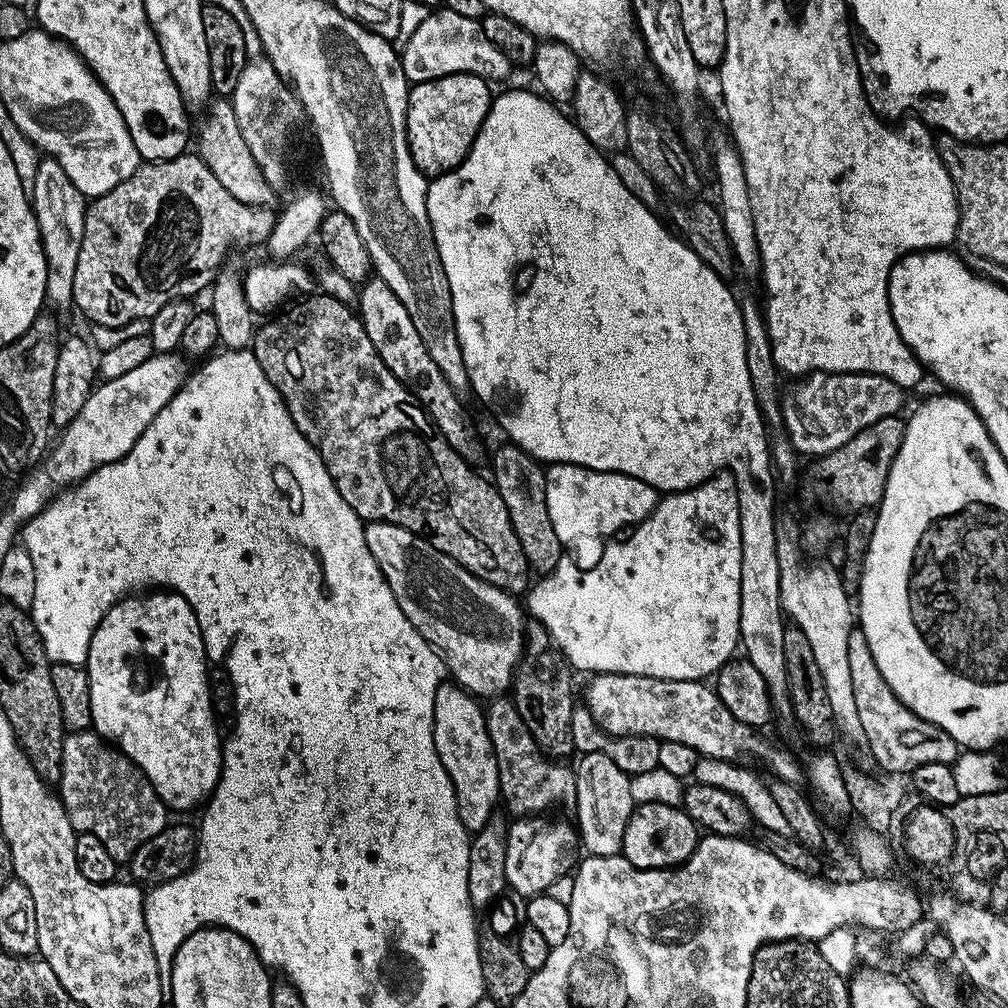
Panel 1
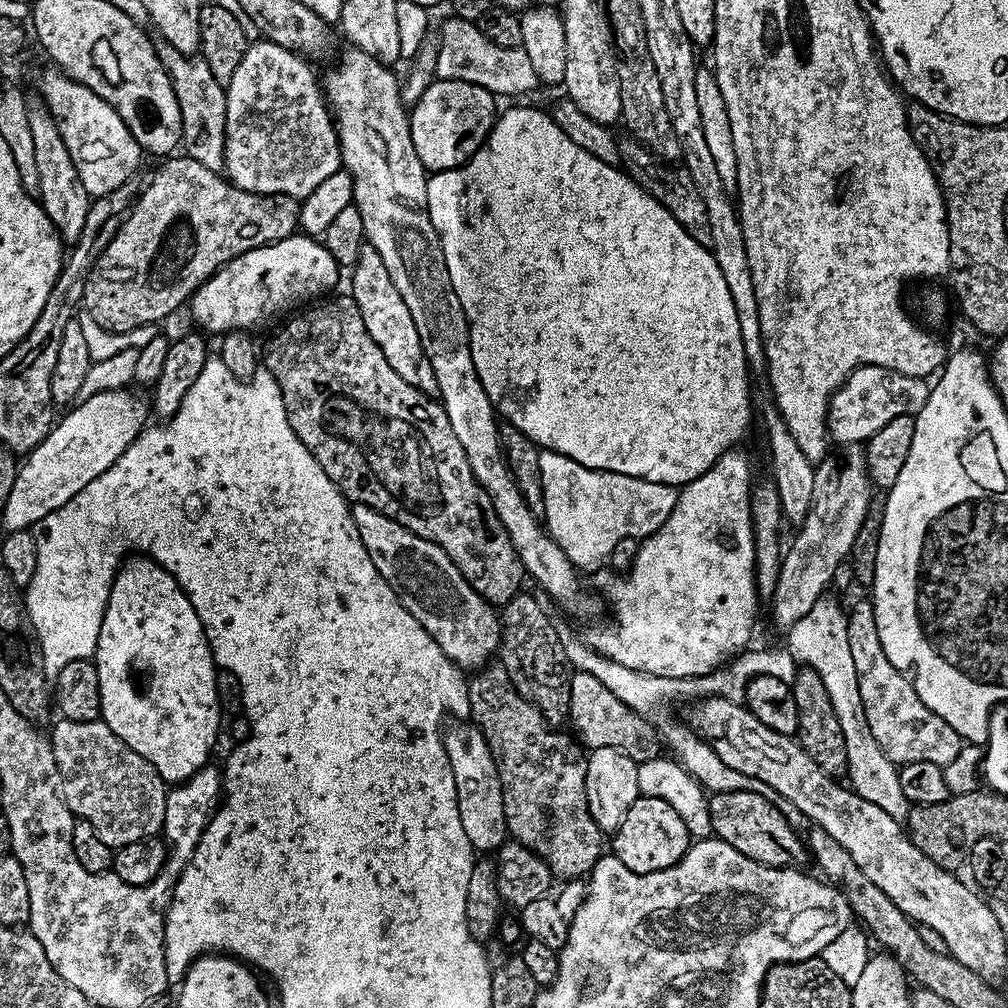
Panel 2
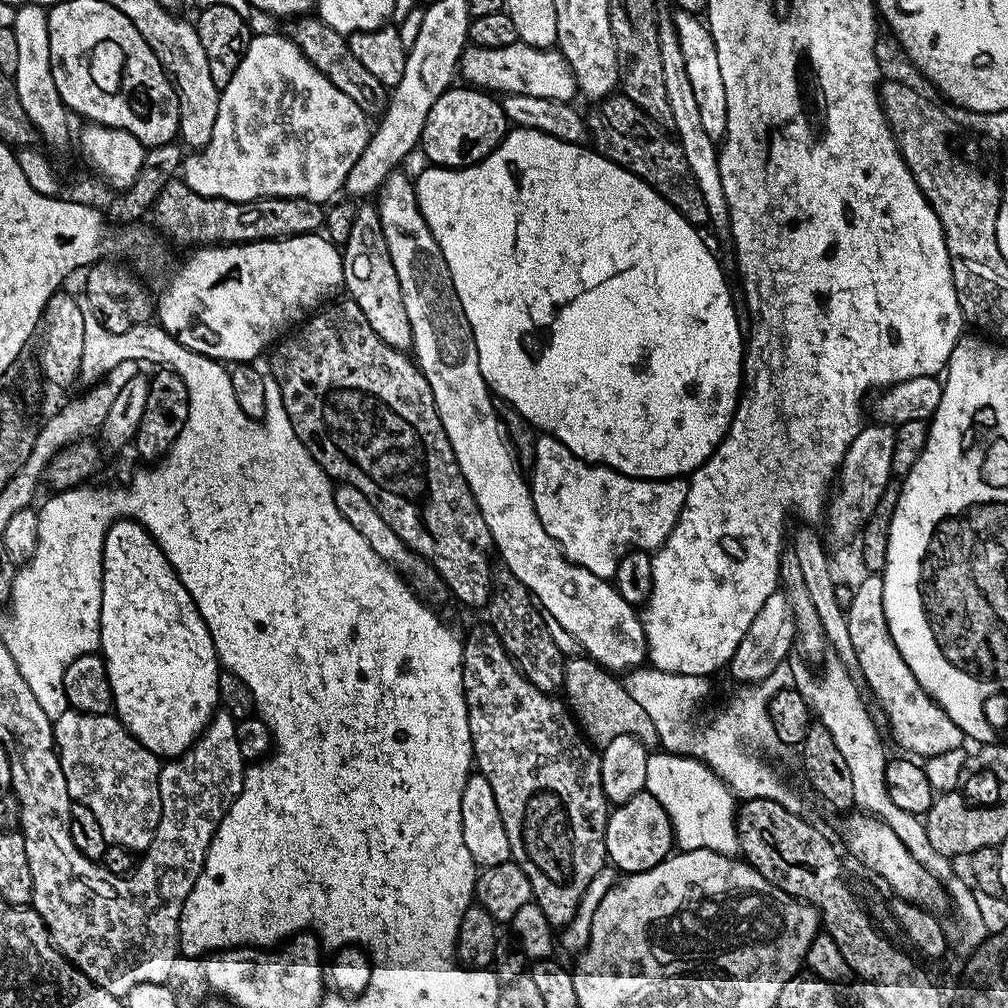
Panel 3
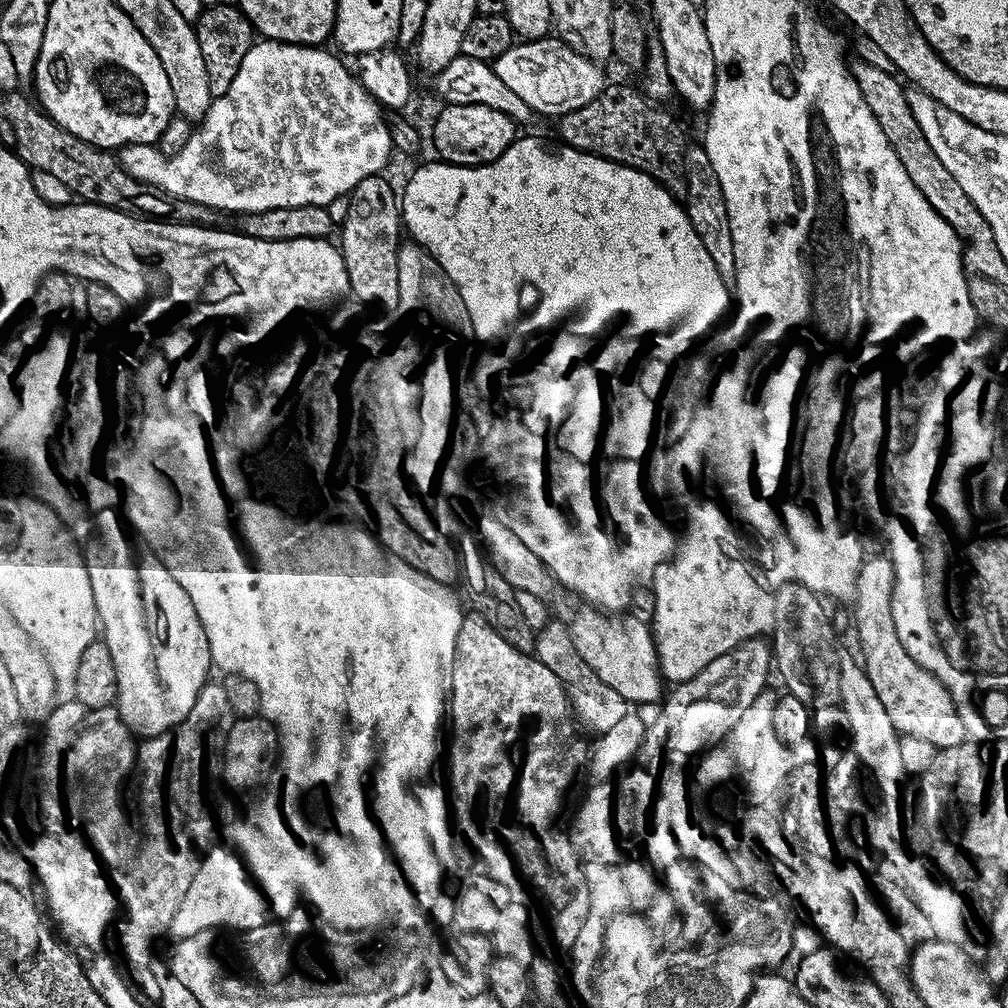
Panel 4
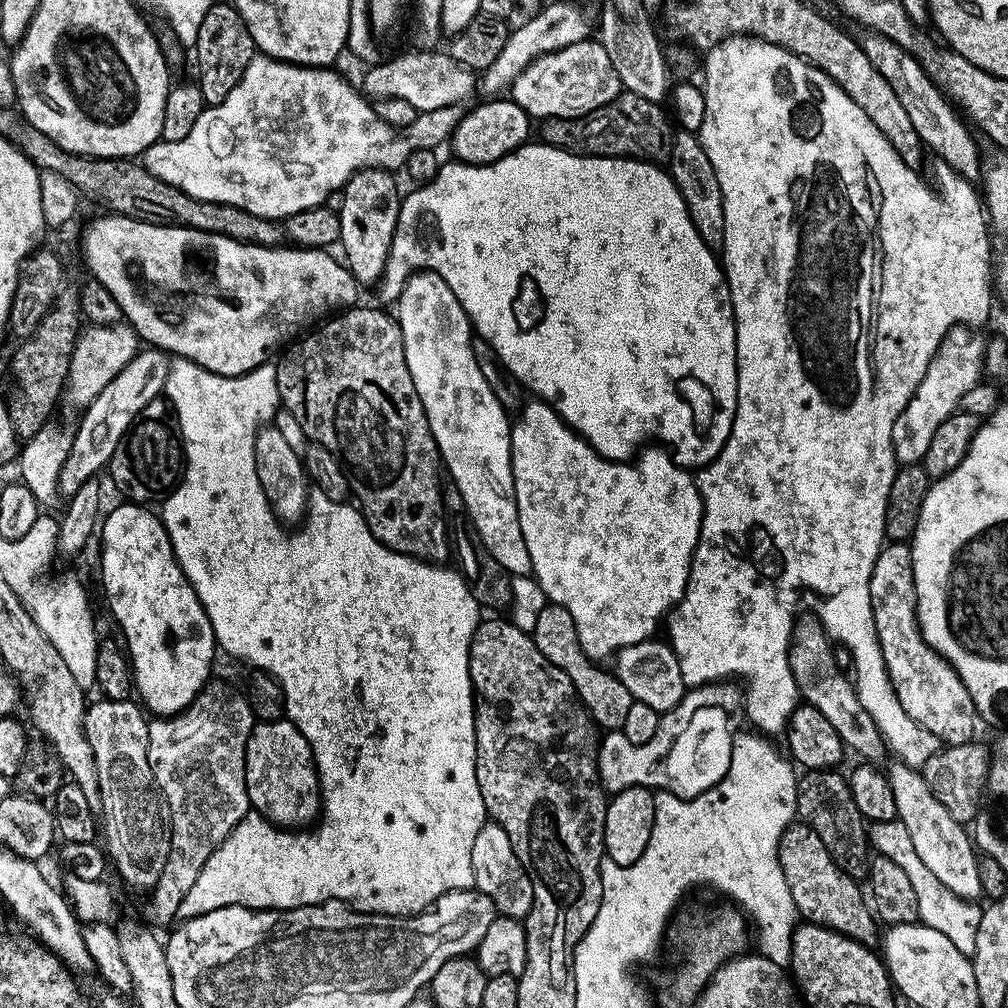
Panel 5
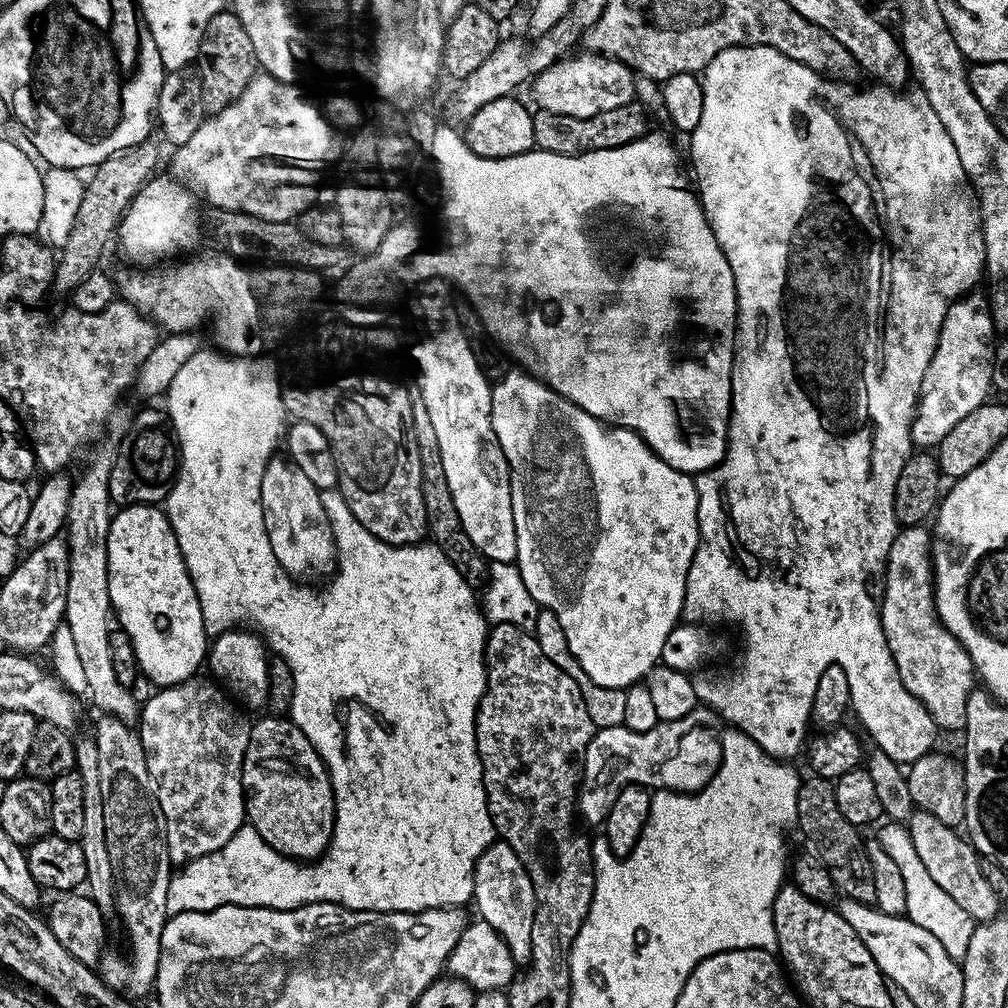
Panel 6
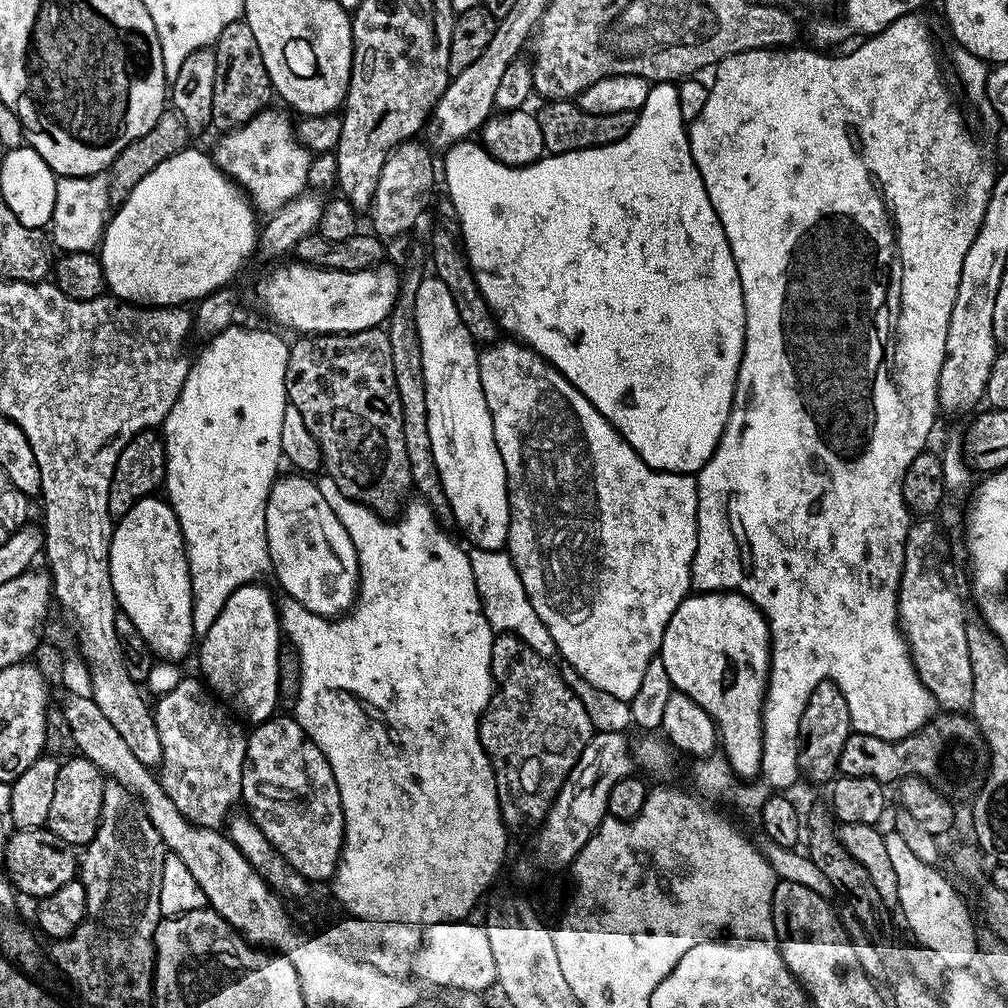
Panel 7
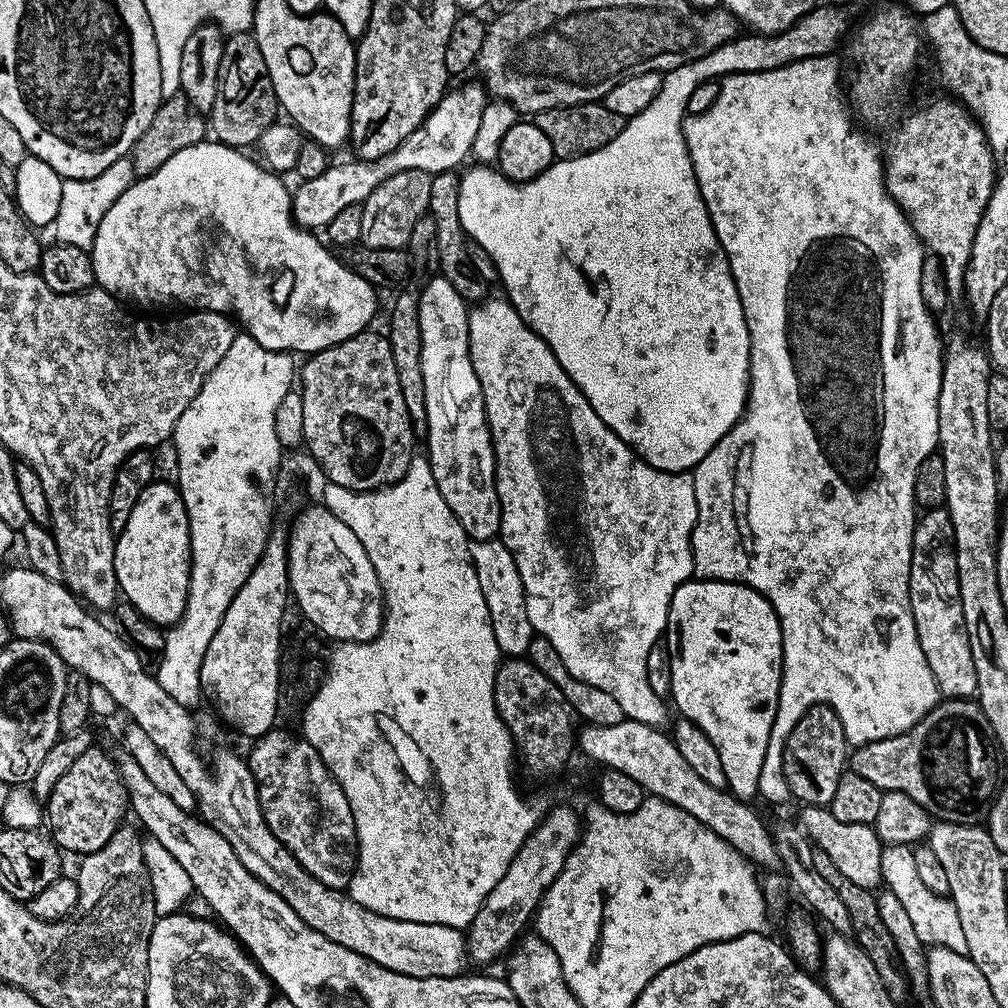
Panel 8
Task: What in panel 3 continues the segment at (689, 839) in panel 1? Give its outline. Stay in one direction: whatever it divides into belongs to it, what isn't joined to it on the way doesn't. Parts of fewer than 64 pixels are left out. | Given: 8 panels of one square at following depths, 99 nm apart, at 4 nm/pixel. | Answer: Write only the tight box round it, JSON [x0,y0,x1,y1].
[606,790,674,873]

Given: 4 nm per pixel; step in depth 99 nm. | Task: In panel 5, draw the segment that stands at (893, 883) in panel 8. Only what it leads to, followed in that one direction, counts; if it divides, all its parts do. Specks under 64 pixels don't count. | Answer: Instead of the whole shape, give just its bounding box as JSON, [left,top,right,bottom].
[868,819,982,958]

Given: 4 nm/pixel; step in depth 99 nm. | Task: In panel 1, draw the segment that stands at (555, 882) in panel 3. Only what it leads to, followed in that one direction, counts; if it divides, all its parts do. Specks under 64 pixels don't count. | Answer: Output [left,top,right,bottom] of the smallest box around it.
[484,698,576,818]

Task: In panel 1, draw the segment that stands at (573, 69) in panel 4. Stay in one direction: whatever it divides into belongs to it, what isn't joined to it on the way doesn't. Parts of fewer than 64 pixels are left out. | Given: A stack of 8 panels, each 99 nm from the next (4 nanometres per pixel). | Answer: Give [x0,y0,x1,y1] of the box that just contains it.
[399,7,514,84]

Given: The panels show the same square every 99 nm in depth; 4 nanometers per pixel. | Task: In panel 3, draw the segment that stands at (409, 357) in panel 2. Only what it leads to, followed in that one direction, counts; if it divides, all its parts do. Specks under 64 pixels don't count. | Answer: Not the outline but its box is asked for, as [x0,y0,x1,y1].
[342,202,412,352]

